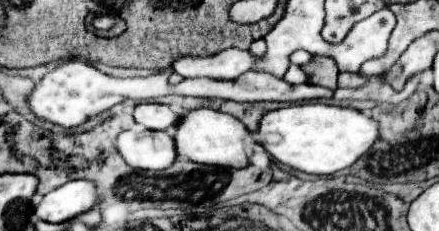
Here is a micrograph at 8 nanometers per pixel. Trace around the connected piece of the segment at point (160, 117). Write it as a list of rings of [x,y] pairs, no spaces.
[[[143,102],[135,106],[135,122],[141,126],[147,126],[151,130],[175,130],[179,126],[179,120],[183,118],[181,112],[173,110],[167,104],[151,104]]]

